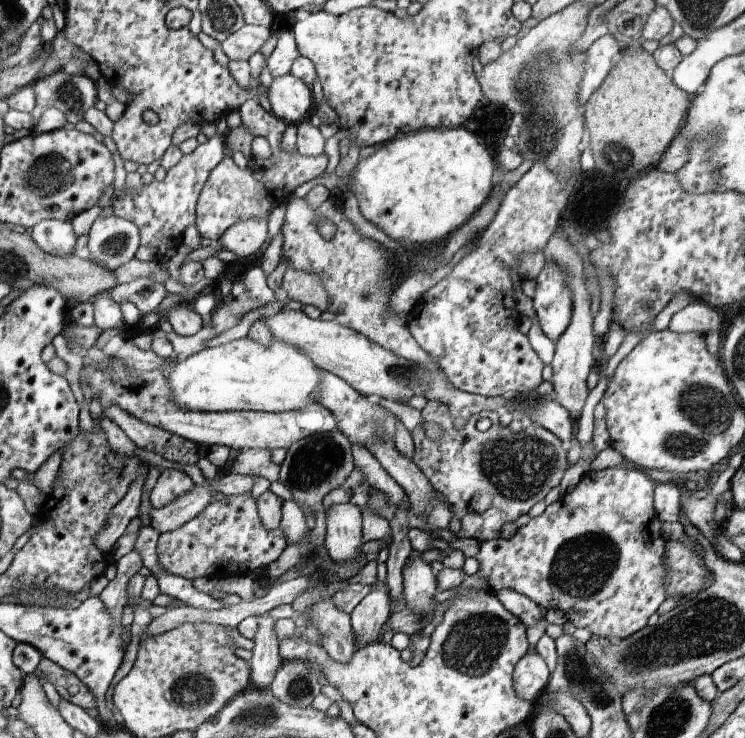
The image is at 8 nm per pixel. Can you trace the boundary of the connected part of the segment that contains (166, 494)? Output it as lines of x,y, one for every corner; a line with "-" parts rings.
162,469
156,486
150,491
149,499
155,509
161,509
180,498
182,494
188,494
194,485
192,478
183,470

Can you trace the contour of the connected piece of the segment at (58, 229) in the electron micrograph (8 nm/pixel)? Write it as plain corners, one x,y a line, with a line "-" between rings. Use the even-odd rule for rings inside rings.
46,219
31,228
33,241
50,256
74,256
74,248
78,240
71,221

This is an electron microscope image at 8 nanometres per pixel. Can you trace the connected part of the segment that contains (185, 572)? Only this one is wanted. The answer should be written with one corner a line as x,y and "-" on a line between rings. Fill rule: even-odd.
252,493
226,495
224,500
208,504
196,518
184,526
159,534
156,556
160,566
168,572
185,579
229,577
233,575
259,575
271,562
278,560
287,548
286,534
278,527
268,530
260,520
257,500

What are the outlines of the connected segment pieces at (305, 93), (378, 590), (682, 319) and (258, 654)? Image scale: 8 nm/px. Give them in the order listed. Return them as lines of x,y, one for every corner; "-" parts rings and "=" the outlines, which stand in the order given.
291,72
274,78
268,97
272,114
288,125
307,121
315,106
311,87
306,86
=
377,581
374,590
350,613
358,648
379,641
380,630
391,616
391,597
387,581
=
697,306
677,312
670,320
670,328
677,333
697,332
705,335
718,331
722,320
717,311
=
270,614
257,616
258,632
253,639
254,648
251,664
251,684
260,690
270,690
272,681
283,659
279,653
278,636
276,636
276,621

